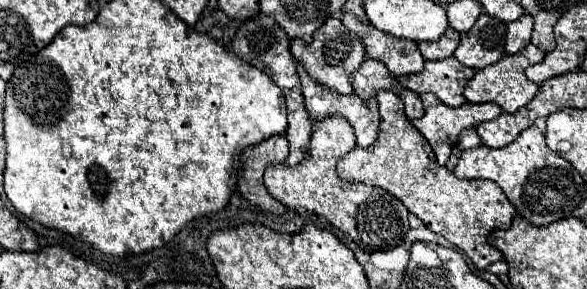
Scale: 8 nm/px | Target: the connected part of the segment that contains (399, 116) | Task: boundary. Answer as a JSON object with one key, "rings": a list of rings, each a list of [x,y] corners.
{"rings":[[[387,90],[377,94],[381,132],[373,148],[355,148],[337,162],[337,174],[349,182],[365,182],[379,186],[399,198],[405,208],[423,224],[447,238],[453,246],[469,256],[477,270],[503,260],[503,254],[493,248],[487,238],[491,232],[511,226],[515,208],[509,204],[503,190],[489,180],[459,180],[445,166],[439,166],[429,142],[403,114],[403,102]]]}

